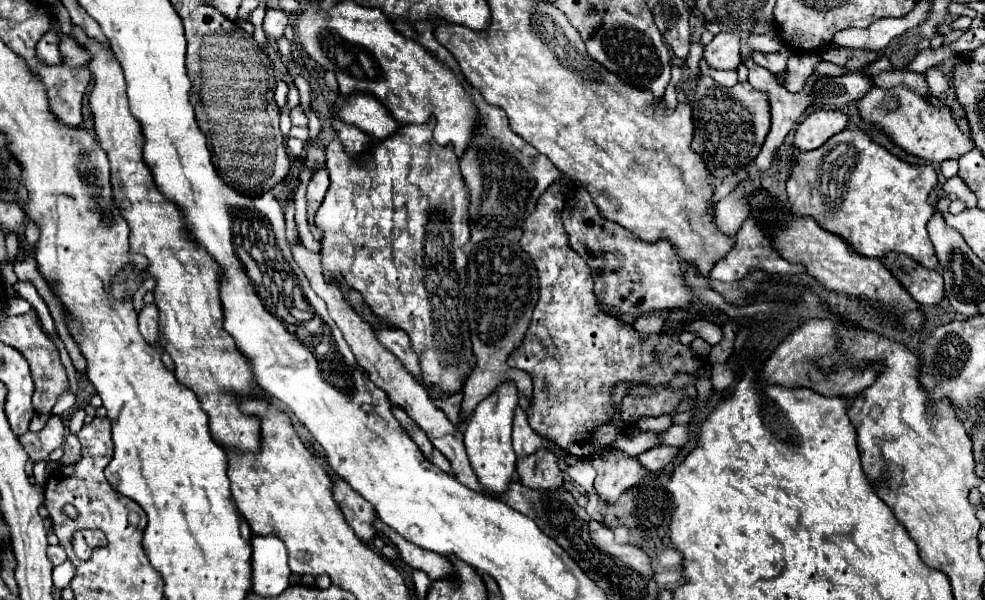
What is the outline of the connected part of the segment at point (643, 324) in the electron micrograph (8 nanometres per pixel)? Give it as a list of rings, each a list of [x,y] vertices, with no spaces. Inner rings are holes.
[[[644,314],[634,320],[634,328],[644,336],[662,332],[662,326],[664,326],[664,318],[660,314]]]

